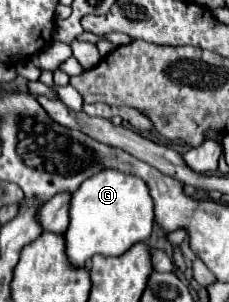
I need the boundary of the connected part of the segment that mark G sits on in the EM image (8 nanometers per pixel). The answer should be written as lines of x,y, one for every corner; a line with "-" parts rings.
104,169
86,179
70,199
70,225
64,233
66,257
74,269
86,265
94,255
118,257
132,245
150,237
154,225
154,203
140,177

